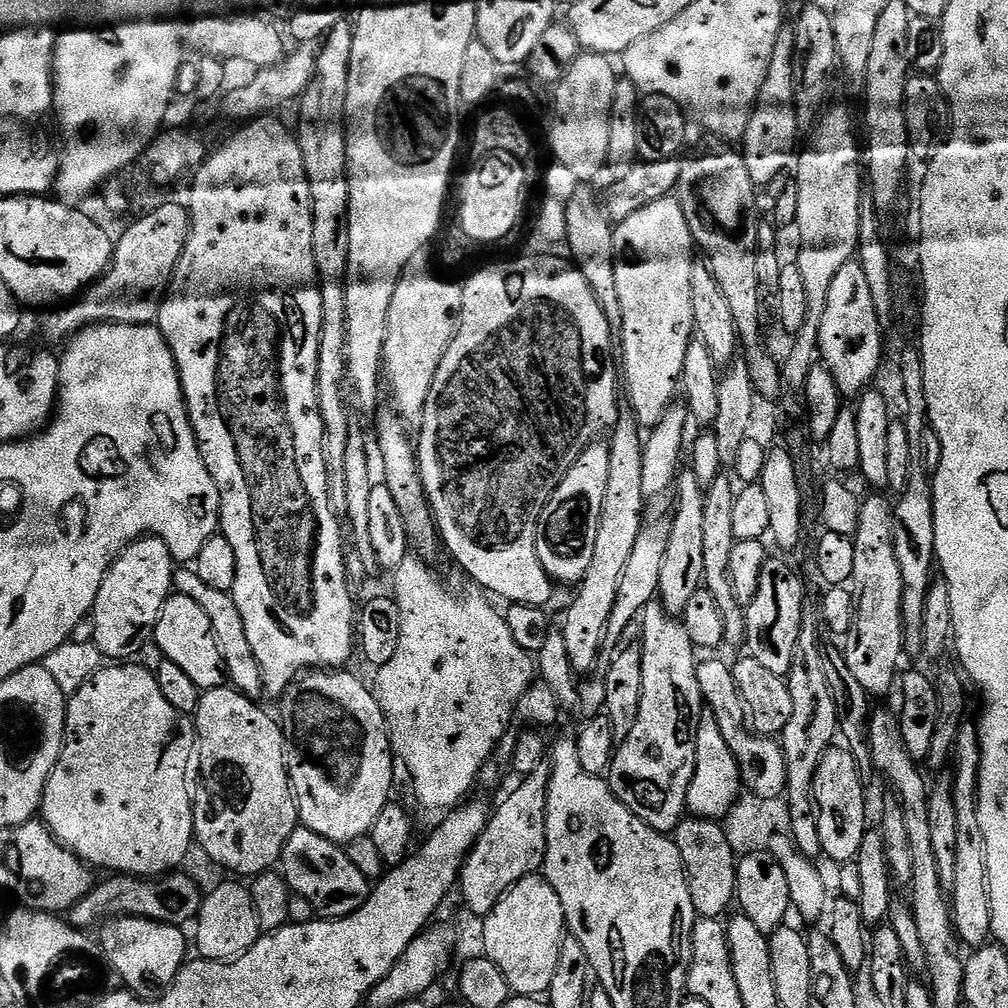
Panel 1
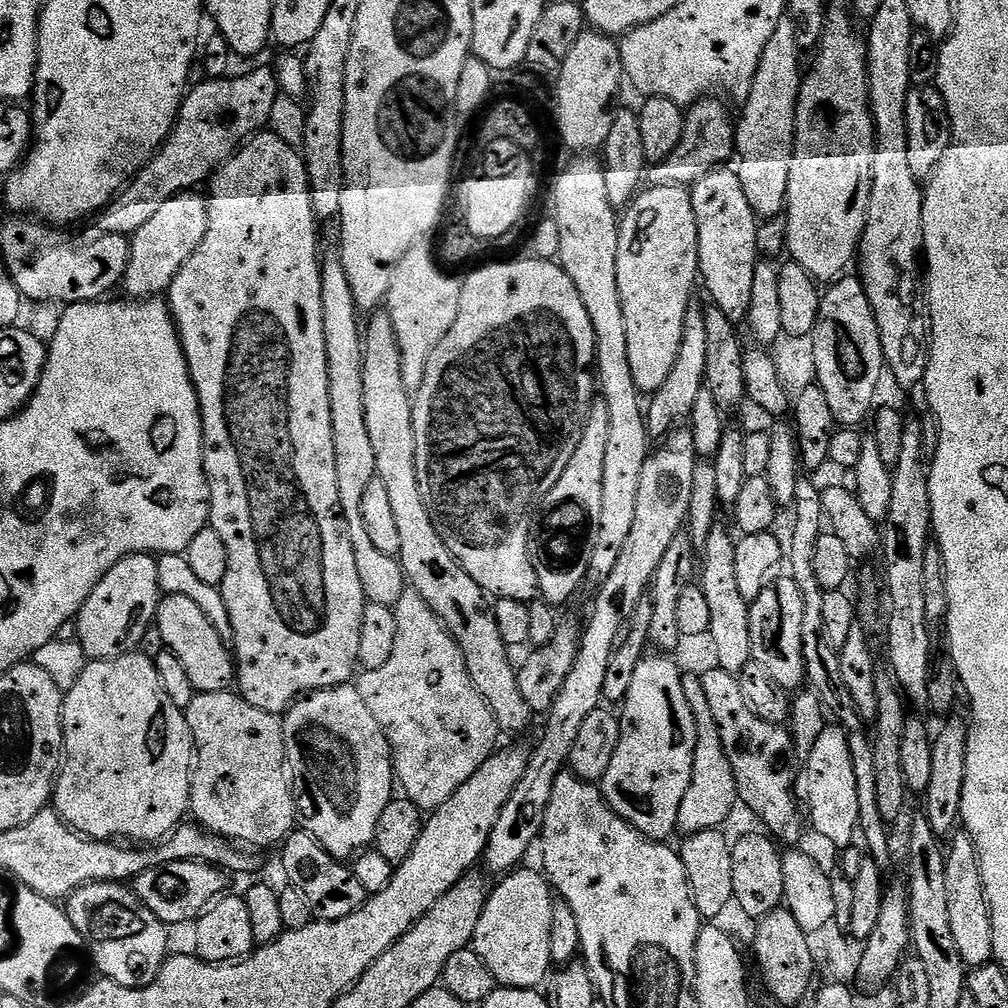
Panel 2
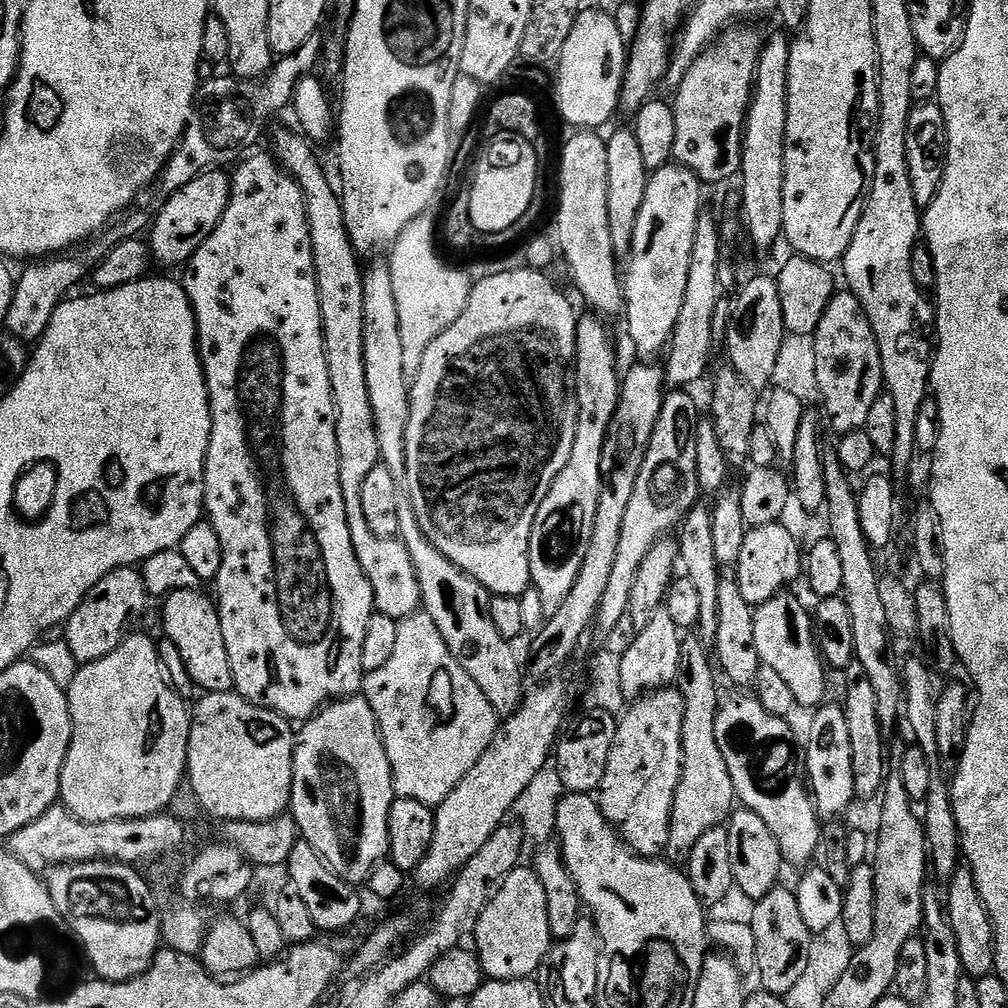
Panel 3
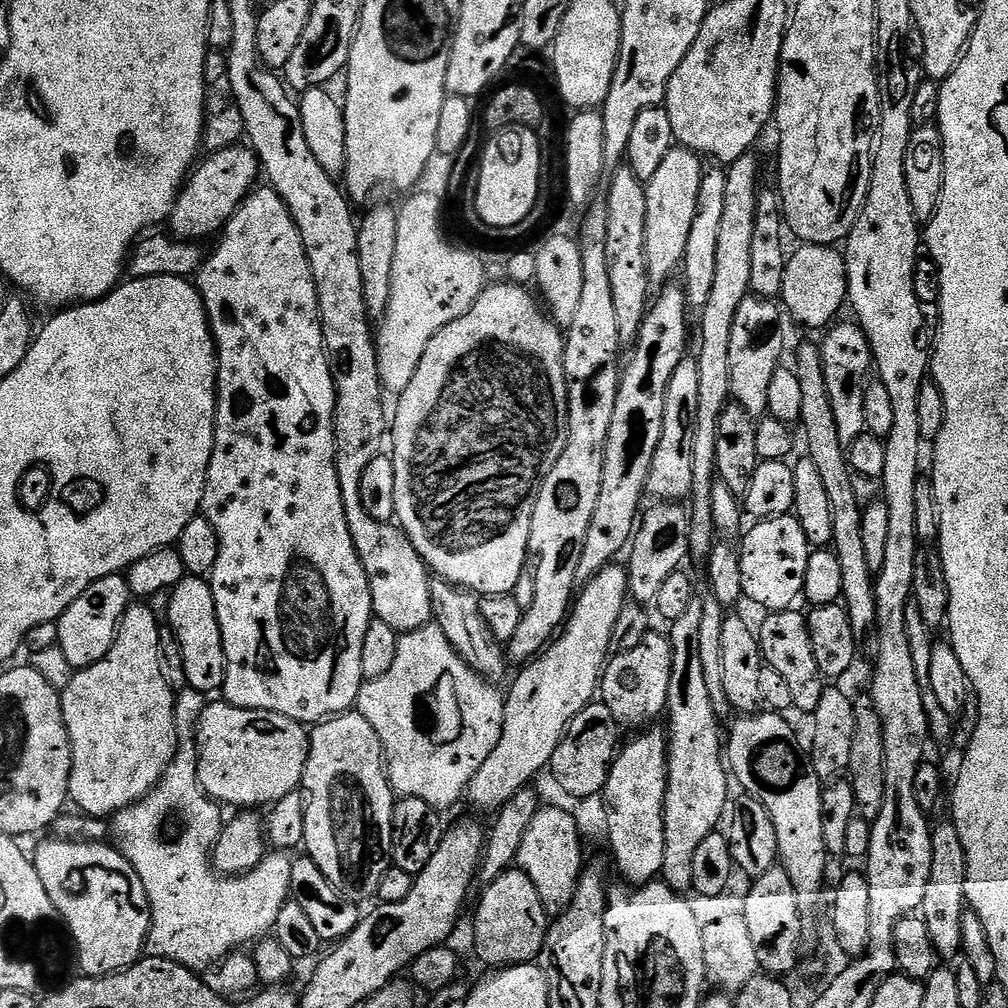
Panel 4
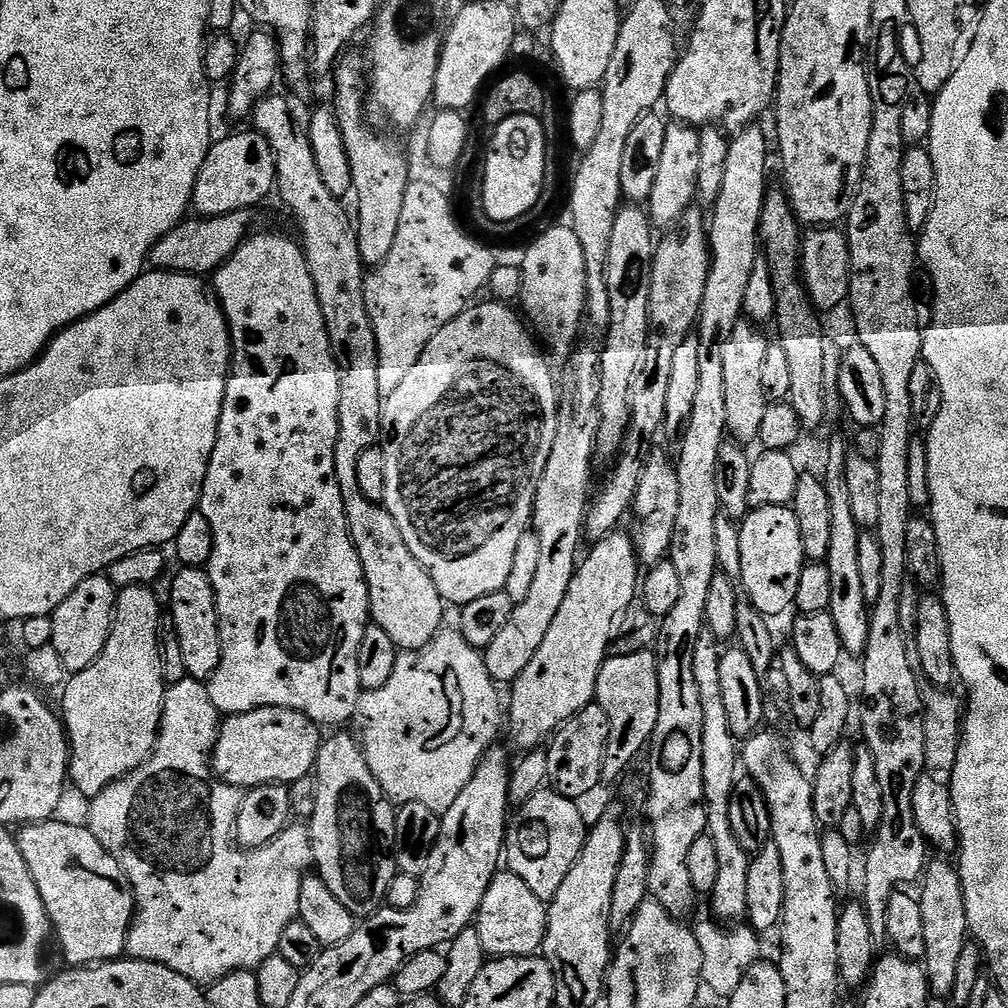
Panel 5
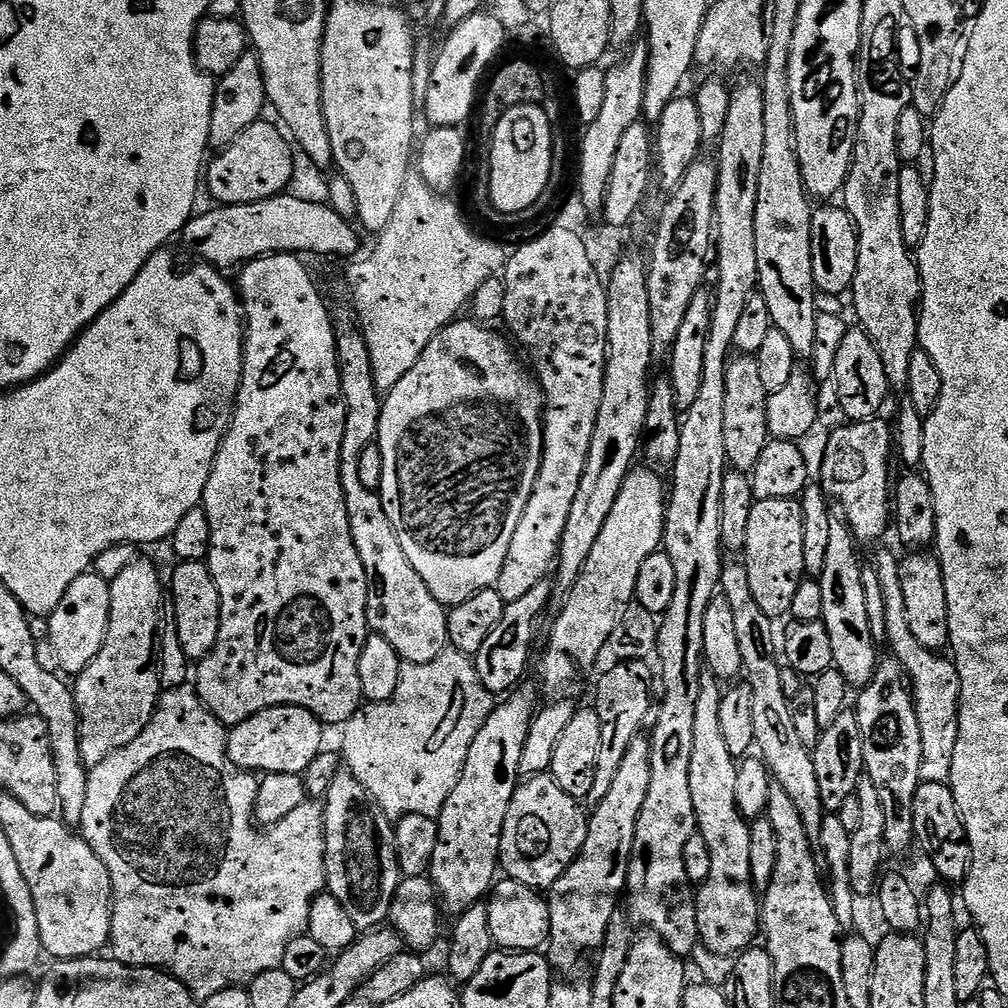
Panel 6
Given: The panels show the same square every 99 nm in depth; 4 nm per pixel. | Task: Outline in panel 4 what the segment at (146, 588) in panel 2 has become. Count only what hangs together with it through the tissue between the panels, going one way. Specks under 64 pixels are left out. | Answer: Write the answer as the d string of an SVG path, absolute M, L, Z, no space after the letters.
M123 575L107 576L98 578L70 606L61 614L60 619L55 621L55 643L66 654L66 662L70 662L73 670L89 668L94 662L106 658L110 646L116 637L116 628L120 624L122 614L128 609L130 593L128 581Z

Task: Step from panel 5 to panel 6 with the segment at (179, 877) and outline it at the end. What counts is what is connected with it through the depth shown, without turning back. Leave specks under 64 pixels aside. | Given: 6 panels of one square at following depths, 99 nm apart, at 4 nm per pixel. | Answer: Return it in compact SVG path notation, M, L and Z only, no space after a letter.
M195 687L167 689L156 702L156 712L150 722L126 746L110 754L101 764L91 765L86 786L86 807L82 809L82 822L78 826L84 841L106 862L112 875L112 939L111 959L132 968L158 968L181 980L192 992L197 1002L209 1000L218 990L247 985L255 976L274 970L284 963L286 946L298 935L307 933L310 906L314 898L325 891L324 879L324 812L306 802L298 806L282 822L267 829L268 836L261 836L261 829L254 823L256 795L260 780L253 773L236 768L228 757L229 729L203 704Z

